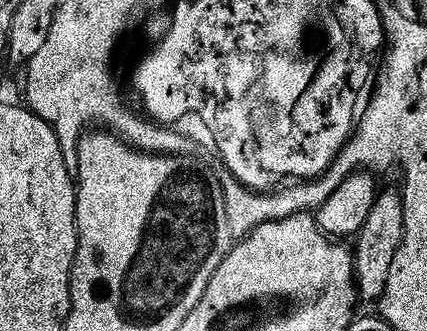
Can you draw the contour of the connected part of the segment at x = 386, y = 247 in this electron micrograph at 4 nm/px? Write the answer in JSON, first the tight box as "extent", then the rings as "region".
{"extent":[354,184,404,302],"region":[[[399,184],[383,190],[370,211],[370,219],[362,227],[354,241],[354,260],[356,263],[356,282],[361,302],[379,302],[384,296],[390,271],[396,267],[396,256],[400,244],[404,242],[404,190]]]}

